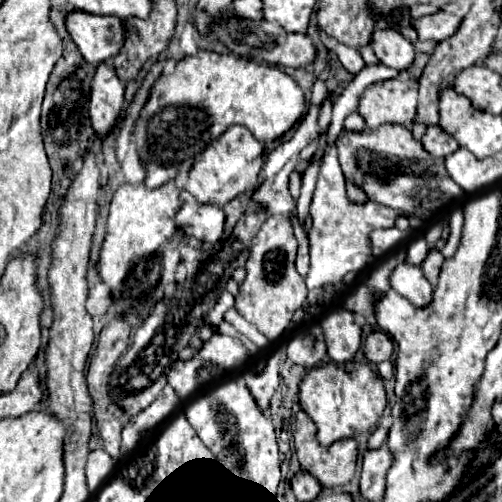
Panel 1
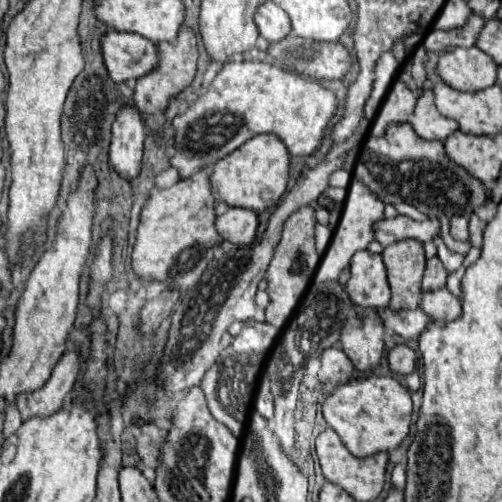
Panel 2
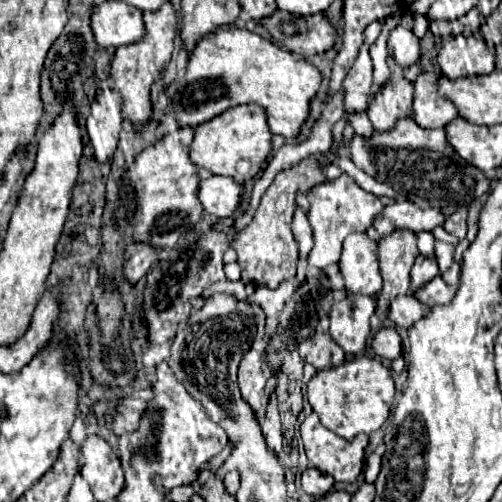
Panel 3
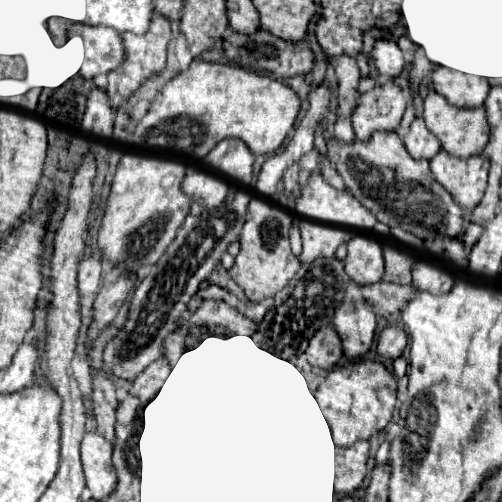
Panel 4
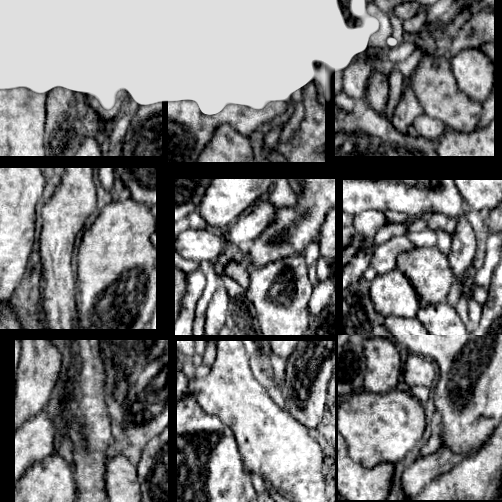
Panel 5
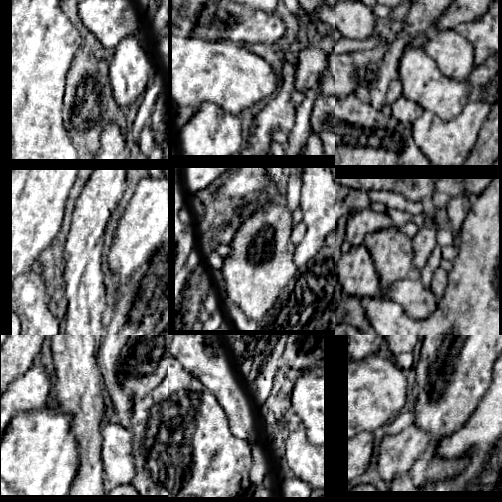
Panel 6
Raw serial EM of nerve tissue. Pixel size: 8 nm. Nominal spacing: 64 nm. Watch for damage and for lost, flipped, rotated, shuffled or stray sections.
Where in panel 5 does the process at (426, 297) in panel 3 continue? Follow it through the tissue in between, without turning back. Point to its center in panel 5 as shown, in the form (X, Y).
(442, 320)

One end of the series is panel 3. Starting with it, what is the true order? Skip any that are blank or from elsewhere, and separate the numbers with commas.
3, 2, 4, 1, 6, 5

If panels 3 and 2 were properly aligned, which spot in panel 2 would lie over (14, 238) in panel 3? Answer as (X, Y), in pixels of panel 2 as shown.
(41, 277)

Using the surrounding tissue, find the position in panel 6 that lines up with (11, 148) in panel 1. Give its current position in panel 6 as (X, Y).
(33, 137)

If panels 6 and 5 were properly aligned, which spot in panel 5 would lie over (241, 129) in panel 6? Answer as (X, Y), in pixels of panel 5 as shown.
(256, 157)

